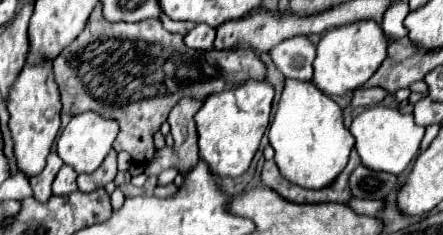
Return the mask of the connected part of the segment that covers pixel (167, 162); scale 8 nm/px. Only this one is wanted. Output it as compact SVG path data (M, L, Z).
M182 99L170 113L168 123L172 127L174 145L158 149L152 161L146 163L146 175L160 175L164 169L178 169L180 175L186 175L198 163L196 149L196 125L194 115L202 107L202 101Z

